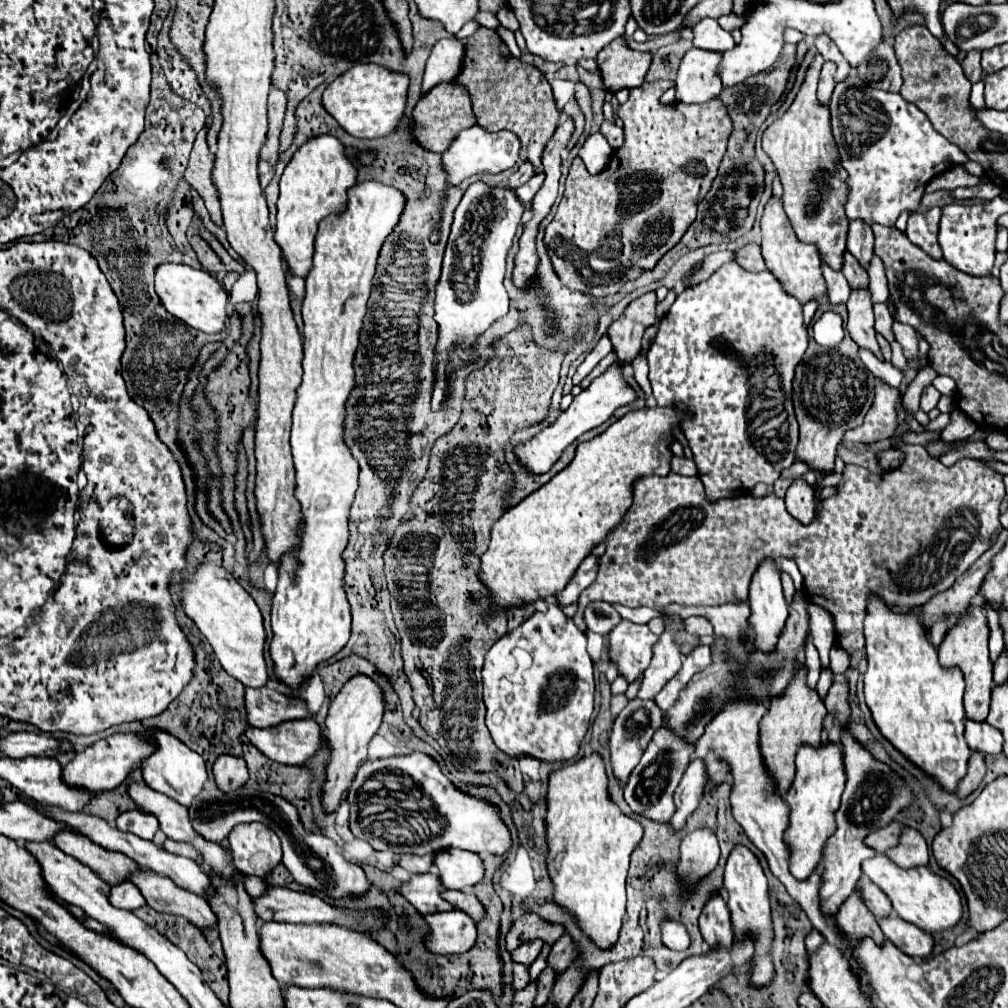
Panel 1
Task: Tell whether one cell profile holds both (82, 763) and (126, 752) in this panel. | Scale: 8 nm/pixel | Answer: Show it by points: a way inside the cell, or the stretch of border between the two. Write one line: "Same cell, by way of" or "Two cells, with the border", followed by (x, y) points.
Same cell, by way of (119, 759)

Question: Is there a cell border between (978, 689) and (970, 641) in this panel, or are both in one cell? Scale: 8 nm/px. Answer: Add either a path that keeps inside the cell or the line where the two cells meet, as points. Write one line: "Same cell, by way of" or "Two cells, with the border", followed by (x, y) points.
Same cell, by way of (975, 683), (984, 664)

